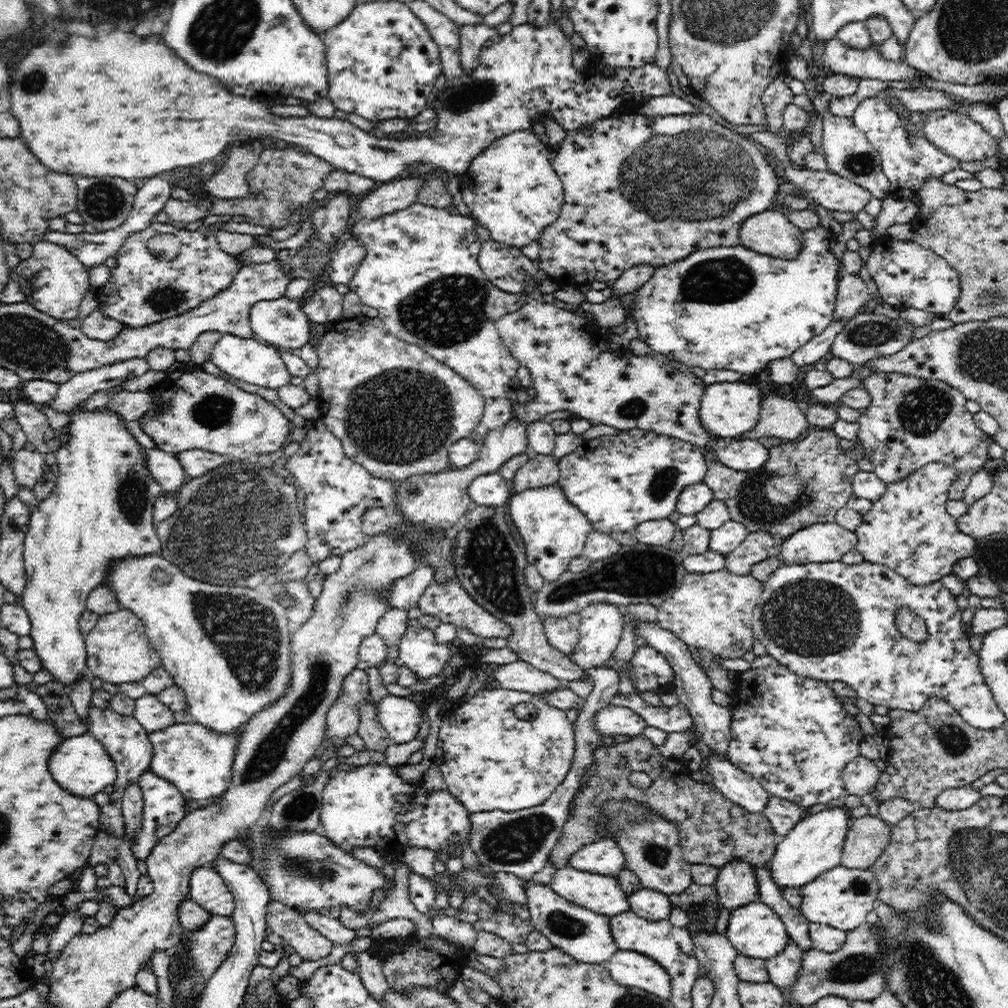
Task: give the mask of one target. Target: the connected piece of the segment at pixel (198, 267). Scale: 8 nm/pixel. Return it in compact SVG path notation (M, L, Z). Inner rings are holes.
M156 221L147 229L130 236L116 252L115 258L116 267L111 268L110 278L100 290L95 290L95 296L100 313L130 328L152 325L153 322L190 312L204 300L216 296L221 289L228 288L233 276L242 267L236 257L222 251L208 227L192 231ZM163 233L172 233L180 240L180 254L174 259L158 260L147 248L148 240Z

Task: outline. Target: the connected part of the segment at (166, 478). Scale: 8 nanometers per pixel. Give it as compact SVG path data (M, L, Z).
M158 448L145 449L148 471L156 483L160 483L164 492L174 492L187 479L184 467L180 466L174 453L163 452Z

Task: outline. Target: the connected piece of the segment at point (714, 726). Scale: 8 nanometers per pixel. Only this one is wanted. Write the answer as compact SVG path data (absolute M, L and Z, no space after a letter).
M640 621L635 624L635 633L637 636L642 636L648 645L655 648L670 662L675 673L673 689L680 698L680 704L690 712L699 738L705 742L712 753L726 755L731 736L732 712L730 706L720 706L714 703L711 696L713 694L712 682L697 662L695 651L690 649L683 640L680 640L677 634L658 625L658 622Z

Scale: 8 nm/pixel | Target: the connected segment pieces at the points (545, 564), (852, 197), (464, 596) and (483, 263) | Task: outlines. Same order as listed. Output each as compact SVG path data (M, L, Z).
M558 483L513 493L506 505L522 534L528 564L536 567L544 582L551 583L569 570L570 561L582 556L588 535L594 530L586 515L568 502Z
M788 168L786 178L828 211L858 213L869 203L873 195L868 191L831 171L814 172L812 169Z
M457 581L448 583L432 582L423 592L417 606L423 614L430 614L440 619L442 624L453 624L456 628L466 628L470 634L477 638L508 638L512 634L512 627L507 621L500 620L478 604L470 593Z
M492 240L481 244L477 259L486 277L500 290L513 295L520 294L524 290L524 283L514 277L515 268L530 272L534 270L536 274L536 266L532 264L532 259L525 257L522 250L497 244Z

